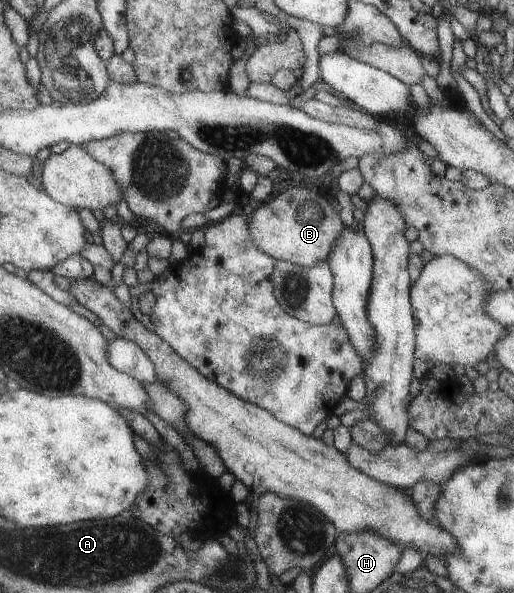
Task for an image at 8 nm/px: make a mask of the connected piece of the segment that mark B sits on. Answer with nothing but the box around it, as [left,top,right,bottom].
[247,187,342,267]

